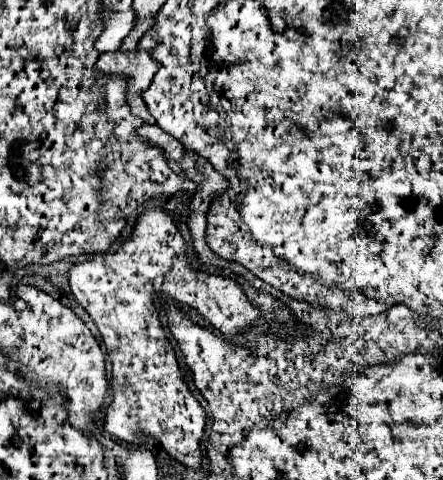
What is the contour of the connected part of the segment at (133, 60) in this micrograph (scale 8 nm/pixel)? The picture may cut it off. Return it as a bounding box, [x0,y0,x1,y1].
[97,51,159,123]

